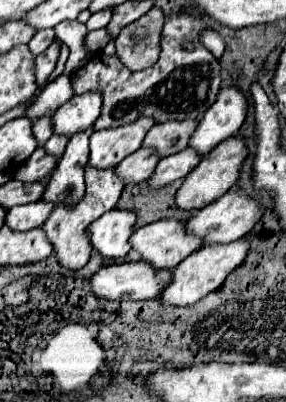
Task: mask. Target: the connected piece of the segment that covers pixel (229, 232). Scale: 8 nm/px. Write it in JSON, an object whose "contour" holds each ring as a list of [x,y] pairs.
{"contour":[[[232,188],[230,192],[226,192],[224,196],[220,196],[218,200],[214,200],[212,204],[200,208],[190,220],[188,220],[188,232],[198,234],[200,238],[204,238],[204,242],[216,242],[216,244],[228,244],[234,242],[242,236],[246,236],[262,218],[264,214],[264,206],[254,200],[250,194],[246,194],[240,188]]]}

